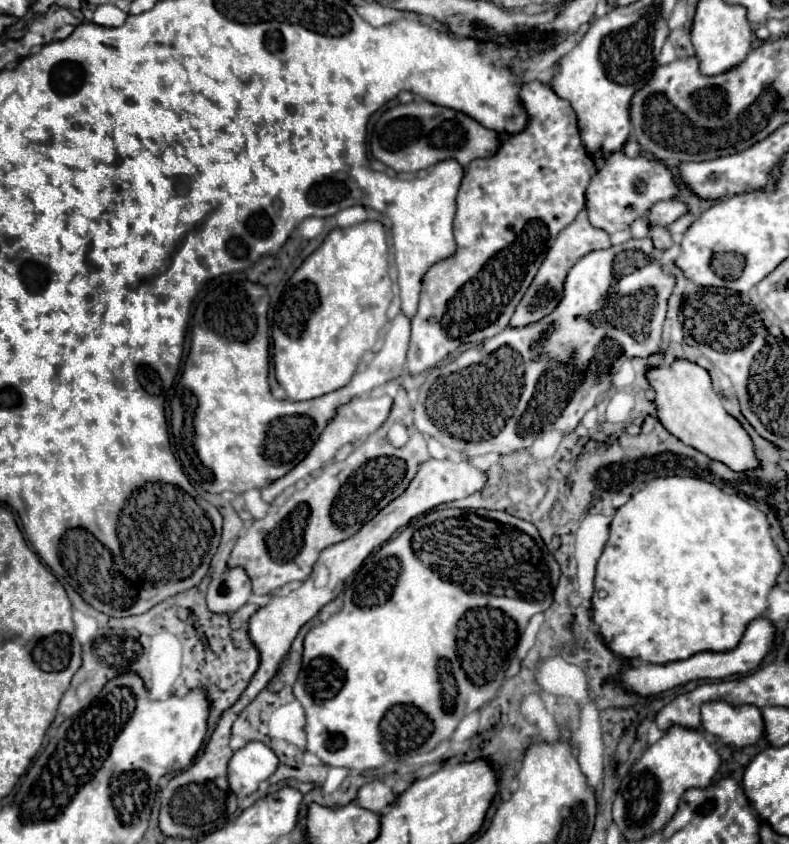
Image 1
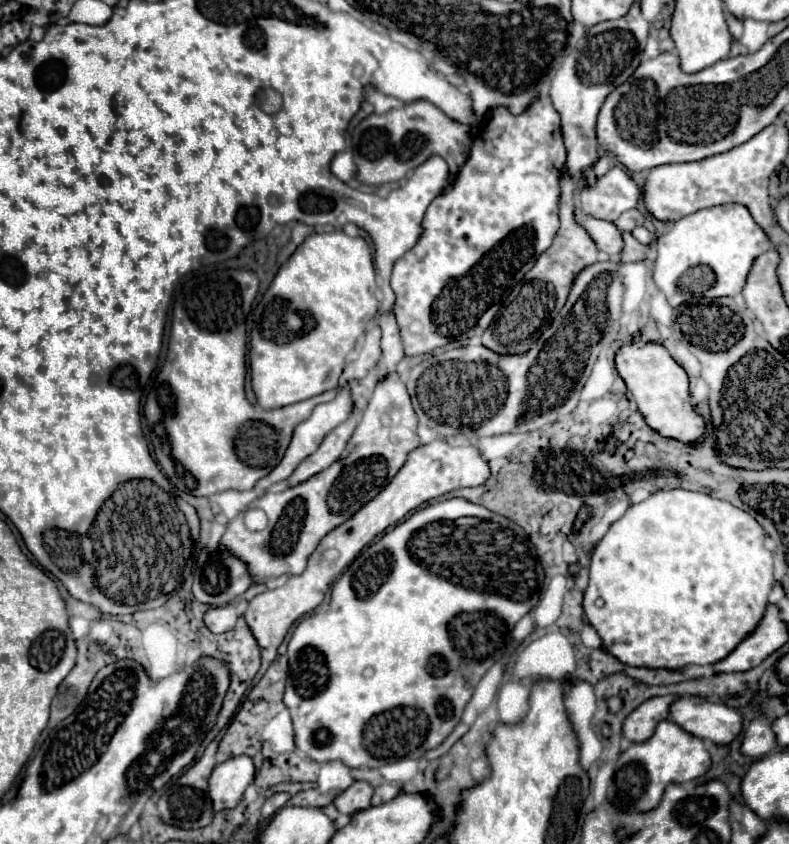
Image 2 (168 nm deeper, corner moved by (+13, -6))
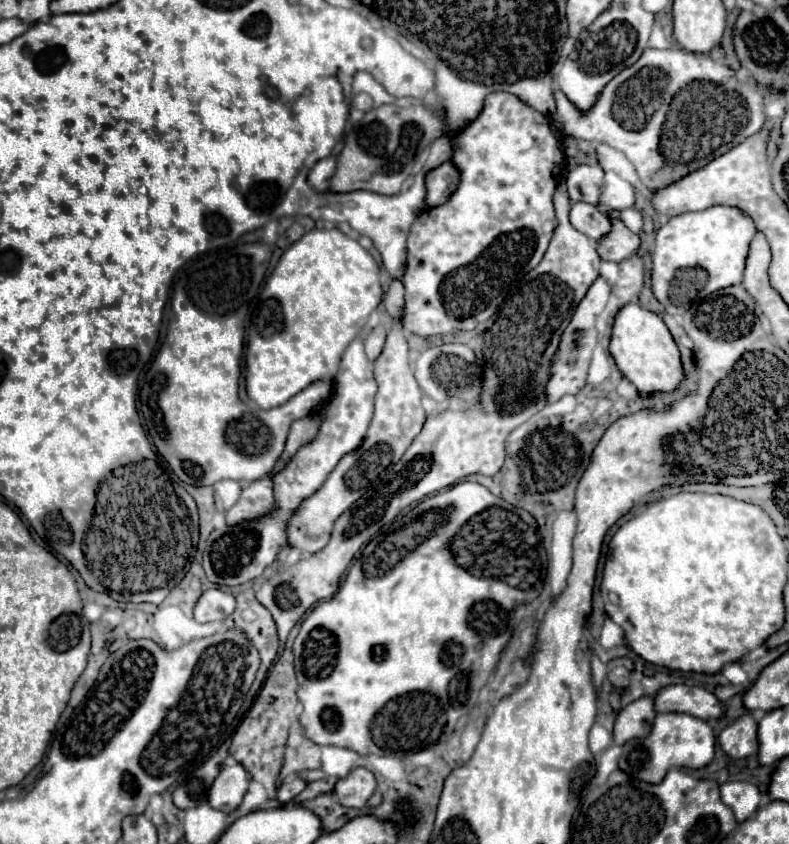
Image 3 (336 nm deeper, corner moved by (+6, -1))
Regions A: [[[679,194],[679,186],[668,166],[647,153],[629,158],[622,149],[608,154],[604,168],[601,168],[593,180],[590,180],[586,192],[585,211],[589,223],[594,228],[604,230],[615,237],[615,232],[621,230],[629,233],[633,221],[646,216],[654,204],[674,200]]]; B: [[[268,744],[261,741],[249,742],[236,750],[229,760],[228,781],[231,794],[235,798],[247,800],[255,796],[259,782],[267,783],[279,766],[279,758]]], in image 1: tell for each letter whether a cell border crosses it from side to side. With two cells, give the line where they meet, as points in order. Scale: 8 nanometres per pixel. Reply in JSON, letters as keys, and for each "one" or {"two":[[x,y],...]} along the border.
{"A":"one","B":"one"}

